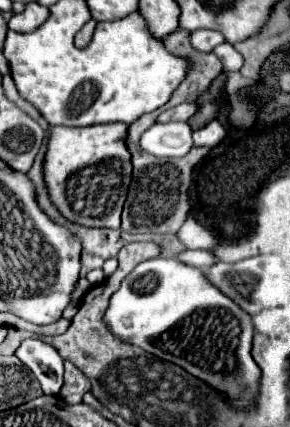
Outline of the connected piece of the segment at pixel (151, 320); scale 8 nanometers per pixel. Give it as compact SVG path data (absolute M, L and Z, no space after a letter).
M173 258L143 260L111 296L103 322L113 336L173 362L221 390L237 408L247 408L253 402L259 366L251 358L251 316L213 284L207 284L199 268L185 266Z

